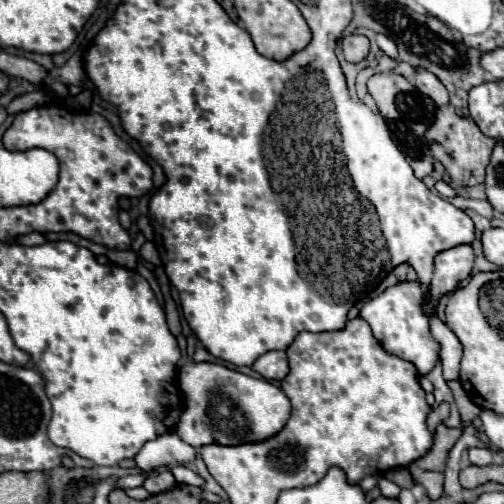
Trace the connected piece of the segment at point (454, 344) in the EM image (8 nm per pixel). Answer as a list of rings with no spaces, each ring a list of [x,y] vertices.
[[[432,320],[432,336],[440,342],[440,362],[444,370],[444,380],[458,380],[460,374],[460,360],[462,360],[462,344],[456,334],[440,320]]]

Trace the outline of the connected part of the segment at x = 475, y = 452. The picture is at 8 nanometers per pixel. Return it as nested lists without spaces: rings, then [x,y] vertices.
[[[470,448],[470,464],[474,466],[490,466],[492,462],[492,452],[488,448]]]

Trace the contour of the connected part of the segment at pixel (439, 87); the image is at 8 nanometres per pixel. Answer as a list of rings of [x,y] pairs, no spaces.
[[[422,68],[416,70],[414,86],[416,86],[422,94],[430,96],[430,98],[436,102],[436,106],[448,104],[448,90],[446,90],[444,84],[442,84],[434,74],[430,74],[428,70],[422,70]]]

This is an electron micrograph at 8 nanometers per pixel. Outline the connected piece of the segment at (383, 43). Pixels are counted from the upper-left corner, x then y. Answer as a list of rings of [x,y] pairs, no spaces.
[[[378,34],[378,36],[376,36],[376,42],[378,42],[380,50],[382,50],[386,56],[390,56],[392,60],[398,60],[398,48],[394,46],[394,42],[392,42],[390,38],[386,38],[384,34]]]

